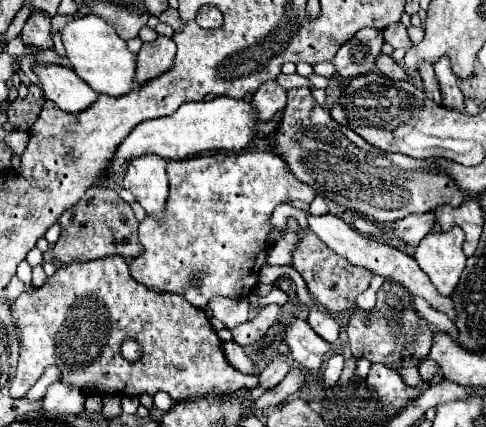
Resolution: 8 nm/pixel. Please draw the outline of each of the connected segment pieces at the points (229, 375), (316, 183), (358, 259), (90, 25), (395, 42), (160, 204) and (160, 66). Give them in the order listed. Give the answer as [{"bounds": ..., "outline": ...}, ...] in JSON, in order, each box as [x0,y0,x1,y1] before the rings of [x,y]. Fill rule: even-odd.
[{"bounds":[9,256,259,402],"outline":[[[107,256],[93,262],[69,264],[57,268],[57,272],[47,278],[41,288],[33,288],[33,292],[23,292],[11,304],[13,324],[19,330],[19,366],[17,374],[9,386],[13,398],[23,398],[27,390],[43,376],[43,370],[49,366],[57,366],[61,370],[59,382],[75,386],[85,392],[95,392],[101,396],[153,396],[159,390],[165,390],[175,402],[213,396],[213,394],[229,394],[241,388],[257,388],[259,378],[243,374],[229,366],[223,356],[223,346],[209,324],[209,318],[201,308],[191,306],[185,298],[159,292],[139,284],[119,256]],[[133,338],[141,346],[141,358],[129,362],[121,356],[123,340]]]},{"bounds":[269,88,465,224],"outline":[[[309,88],[287,92],[287,108],[269,140],[271,150],[285,160],[287,170],[313,188],[317,196],[379,224],[395,222],[409,214],[425,214],[443,204],[459,206],[465,200],[449,176],[429,170],[421,160],[405,154],[381,152],[381,148],[371,146],[351,128],[337,124],[327,110],[315,104]]]},{"bounds":[309,214,455,318],"outline":[[[325,214],[325,216],[309,216],[309,228],[321,238],[323,244],[327,244],[333,252],[337,252],[339,256],[343,256],[347,262],[355,264],[355,266],[361,266],[361,268],[367,268],[371,270],[373,274],[377,276],[383,276],[387,282],[393,282],[393,284],[401,284],[411,296],[421,296],[425,298],[435,310],[439,312],[445,312],[449,318],[455,316],[453,312],[453,302],[449,298],[443,298],[437,288],[431,284],[431,280],[427,278],[427,274],[415,264],[415,258],[413,256],[407,256],[405,252],[393,248],[393,246],[387,246],[383,242],[377,242],[377,240],[369,240],[367,236],[363,236],[361,232],[353,230],[351,226],[347,226],[341,218],[333,216],[333,214]]]},{"bounds":[61,16,135,96],"outline":[[[81,16],[71,18],[67,26],[61,30],[61,42],[67,52],[67,60],[71,62],[75,74],[85,80],[97,94],[121,96],[133,88],[135,78],[135,54],[131,54],[125,42],[117,36],[111,24],[101,20],[99,16]]]},{"bounds":[385,24,411,48],"outline":[[[393,24],[393,26],[385,28],[385,42],[391,44],[393,48],[409,48],[411,46],[407,30],[401,24]]]},{"bounds":[123,156,169,222],"outline":[[[159,156],[133,158],[127,164],[123,188],[129,190],[143,210],[157,222],[165,220],[165,204],[169,196],[169,182],[165,172],[167,162]]]},{"bounds":[137,36,175,84],"outline":[[[159,36],[153,42],[145,42],[137,54],[139,84],[169,70],[173,64],[173,58],[175,58],[175,42],[171,36]]]}]

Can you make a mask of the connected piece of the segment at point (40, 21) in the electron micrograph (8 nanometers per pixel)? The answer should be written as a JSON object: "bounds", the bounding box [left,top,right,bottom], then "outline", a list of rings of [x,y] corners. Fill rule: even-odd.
{"bounds":[21,14,53,48],"outline":[[[31,14],[21,30],[21,38],[25,44],[51,48],[53,40],[51,40],[49,30],[51,30],[51,18],[47,14]]]}

